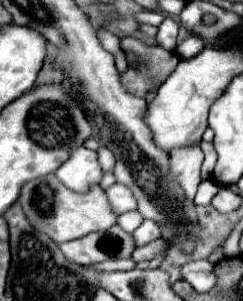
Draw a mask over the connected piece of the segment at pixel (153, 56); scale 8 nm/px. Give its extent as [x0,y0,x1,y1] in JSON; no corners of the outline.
[121,38,179,98]

